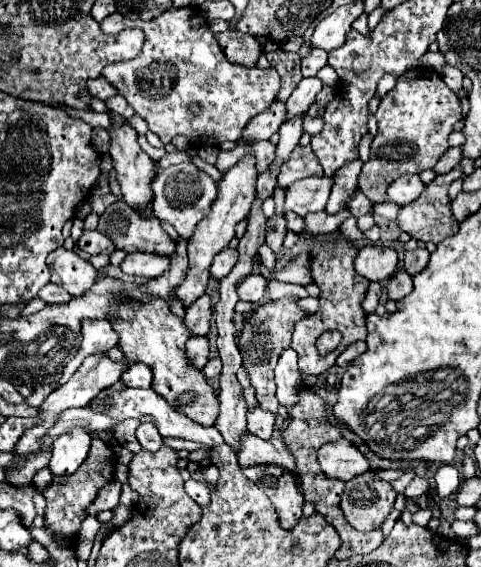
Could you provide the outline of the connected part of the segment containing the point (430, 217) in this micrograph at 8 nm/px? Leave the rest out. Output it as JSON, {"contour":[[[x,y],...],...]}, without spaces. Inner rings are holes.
{"contour":[[[452,169],[450,173],[436,175],[436,179],[432,179],[430,183],[424,185],[424,191],[422,191],[422,195],[420,195],[416,201],[412,201],[412,203],[400,207],[398,217],[396,217],[400,231],[410,233],[414,239],[424,241],[424,243],[428,243],[428,241],[440,243],[440,241],[444,241],[446,237],[454,235],[454,233],[458,231],[458,221],[454,219],[454,215],[452,215],[452,211],[450,211],[448,189],[450,189],[450,183],[452,183],[454,179],[458,179],[460,175],[462,175],[460,169]]]}

